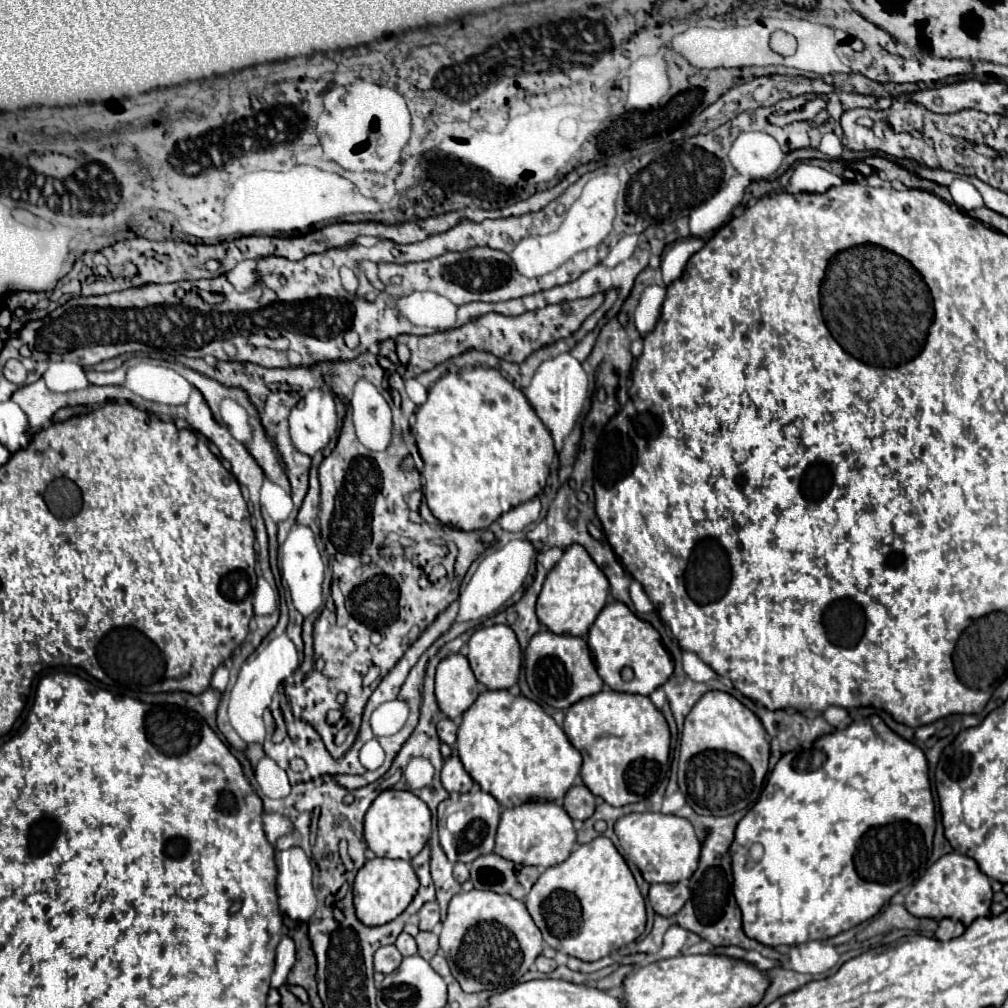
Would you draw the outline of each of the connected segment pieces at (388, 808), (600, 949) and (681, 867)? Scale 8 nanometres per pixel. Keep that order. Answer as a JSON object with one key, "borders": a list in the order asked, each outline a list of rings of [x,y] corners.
{"borders":[[[[387,789],[377,795],[365,815],[365,843],[377,857],[411,861],[429,841],[431,835],[431,811],[411,791]]],[[[603,835],[593,839],[591,843],[579,845],[579,849],[575,849],[563,863],[545,869],[533,889],[529,891],[529,895],[525,897],[525,905],[535,925],[543,933],[543,941],[549,947],[587,963],[599,961],[611,955],[613,951],[633,943],[645,931],[645,901],[641,897],[641,891],[625,859],[619,855],[615,845]]],[[[631,813],[615,823],[615,835],[629,861],[637,865],[647,883],[679,883],[689,879],[699,863],[701,845],[693,825],[677,815],[663,813]]]]}

